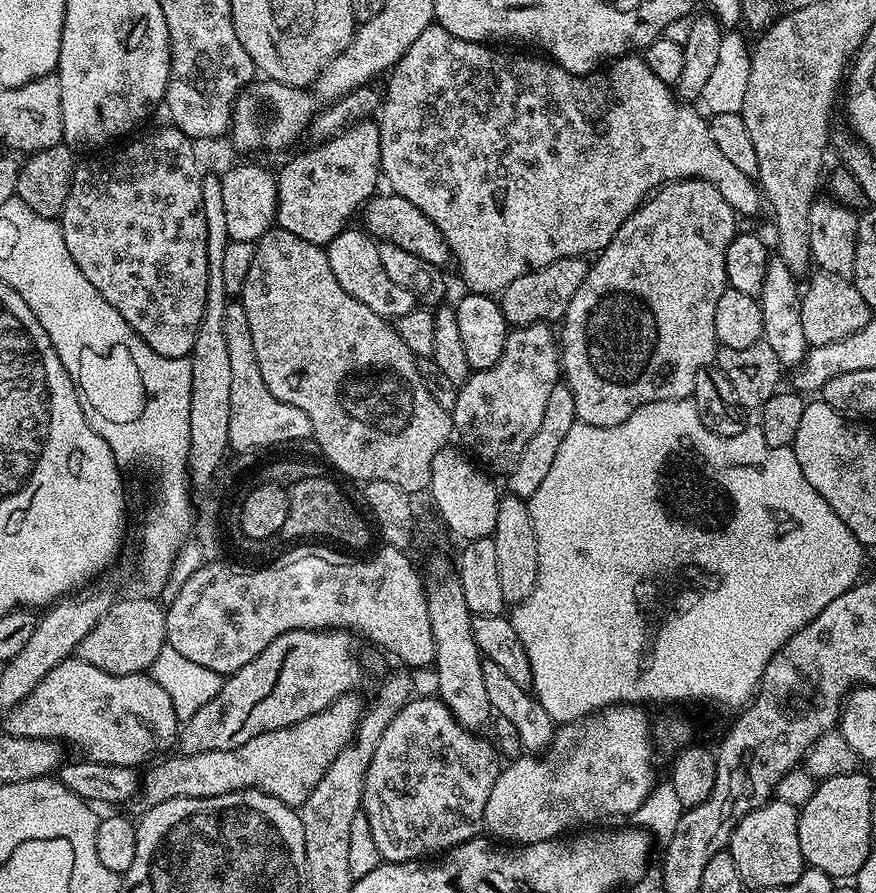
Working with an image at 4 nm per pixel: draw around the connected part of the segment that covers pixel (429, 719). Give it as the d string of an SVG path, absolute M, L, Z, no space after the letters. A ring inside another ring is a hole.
M435 695L432 696L424 696L421 700L413 698L408 701L405 708L398 710L394 722L390 722L390 726L386 726L386 730L378 742L378 750L374 750L374 758L370 758L370 770L366 770L362 811L370 822L370 831L374 834L374 843L377 844L380 851L381 861L389 864L424 862L429 858L439 857L449 848L457 848L458 845L465 844L467 840L477 839L484 828L484 811L486 810L486 802L490 798L490 790L494 790L494 782L502 771L502 764L496 761L496 758L498 759L497 749L487 740L488 745L483 740L483 735L469 732L467 728L461 726L454 718L454 714L450 714L444 701Z

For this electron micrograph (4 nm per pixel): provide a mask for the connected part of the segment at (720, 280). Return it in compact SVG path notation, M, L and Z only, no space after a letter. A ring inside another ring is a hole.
M698 179L677 180L663 185L655 195L645 199L636 212L630 214L630 218L626 218L622 226L618 226L618 234L614 234L608 245L600 249L591 261L586 282L582 282L578 294L570 298L570 306L562 321L564 329L559 329L558 332L562 380L568 385L570 394L574 394L574 410L579 423L603 428L618 426L626 422L626 418L630 418L630 414L634 414L634 410L638 410L643 404L655 400L687 400L695 393L698 370L709 367L716 358L718 345L714 334L714 309L718 307L718 298L722 298L728 288L726 250L738 234L736 220L738 221L738 213L732 209L730 202L726 202L726 198L722 198L722 194L718 194L718 190L710 182Z

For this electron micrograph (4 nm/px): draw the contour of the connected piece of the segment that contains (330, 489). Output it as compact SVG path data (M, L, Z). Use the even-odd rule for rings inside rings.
M323 474L302 478L302 482L293 484L288 489L288 497L290 498L290 514L286 514L286 526L282 526L280 531L279 539L281 541L296 540L292 542L300 542L305 538L319 538L324 542L345 544L345 546L340 546L348 549L366 547L371 542L372 536L374 540L374 532L365 513L359 507L356 509L348 501L347 494L334 481L327 480Z

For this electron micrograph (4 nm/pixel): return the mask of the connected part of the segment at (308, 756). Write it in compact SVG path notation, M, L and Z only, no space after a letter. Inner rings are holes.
M349 694L349 695L343 696L342 698L338 698L328 707L328 709L325 712L319 712L318 714L314 714L310 718L302 718L301 720L299 720L299 722L297 722L297 724L291 724L290 726L286 726L282 730L270 730L266 734L258 734L254 738L250 738L250 742L246 742L245 744L243 744L242 746L238 746L234 750L226 750L225 752L223 752L222 750L206 750L205 752L199 752L198 754L175 754L176 756L169 755L167 758L164 758L164 759L169 758L169 760L161 759L159 762L156 762L156 763L161 762L161 764L156 764L153 766L152 769L149 770L148 773L146 771L143 773L142 800L144 796L144 800L146 802L145 805L151 806L153 804L161 804L162 802L166 802L167 800L173 800L174 798L214 798L215 796L221 796L222 794L230 794L231 792L246 792L249 790L255 790L258 792L267 792L269 796L278 798L279 800L282 801L282 803L289 804L289 806L291 806L292 808L299 809L300 805L306 802L306 798L310 798L310 790L314 790L314 786L318 786L318 782L322 782L322 774L326 774L326 770L330 770L330 764L334 762L336 758L338 758L338 754L340 753L340 751L342 751L342 749L344 749L347 744L350 744L352 742L352 739L356 737L356 726L357 724L360 723L360 717L362 715L362 703L360 704L360 700L358 697L359 695Z

